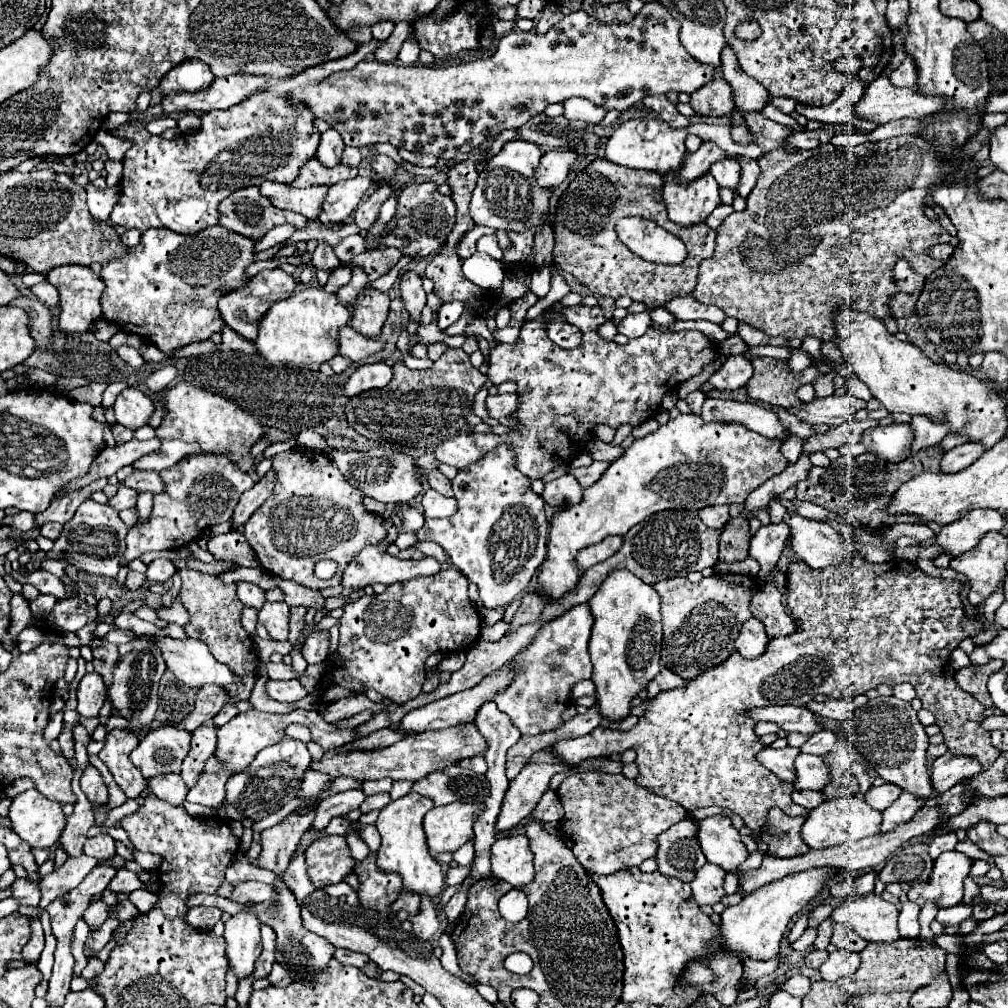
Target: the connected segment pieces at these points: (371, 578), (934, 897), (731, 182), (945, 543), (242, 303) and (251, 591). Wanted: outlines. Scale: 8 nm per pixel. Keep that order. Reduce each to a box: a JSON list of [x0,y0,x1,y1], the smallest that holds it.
[[342,546,442,588],[908,850,972,908],[710,158,740,190],[936,510,1004,554],[218,270,296,342],[236,582,266,610]]

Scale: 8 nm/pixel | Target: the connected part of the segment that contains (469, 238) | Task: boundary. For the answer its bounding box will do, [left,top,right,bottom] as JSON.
[456,226,494,258]

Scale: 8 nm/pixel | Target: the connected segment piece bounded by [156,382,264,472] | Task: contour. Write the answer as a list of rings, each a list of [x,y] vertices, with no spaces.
[[[182,382],[168,390],[166,394],[166,408],[168,414],[162,422],[162,426],[156,430],[156,438],[178,438],[184,442],[196,442],[202,448],[202,454],[216,454],[226,456],[230,462],[234,462],[242,472],[250,472],[256,464],[250,450],[252,446],[264,436],[262,424],[244,412],[234,402],[210,394],[202,388],[196,388],[188,382]]]

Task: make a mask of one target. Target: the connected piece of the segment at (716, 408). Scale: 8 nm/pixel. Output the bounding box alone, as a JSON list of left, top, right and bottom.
[700,396,790,440]

